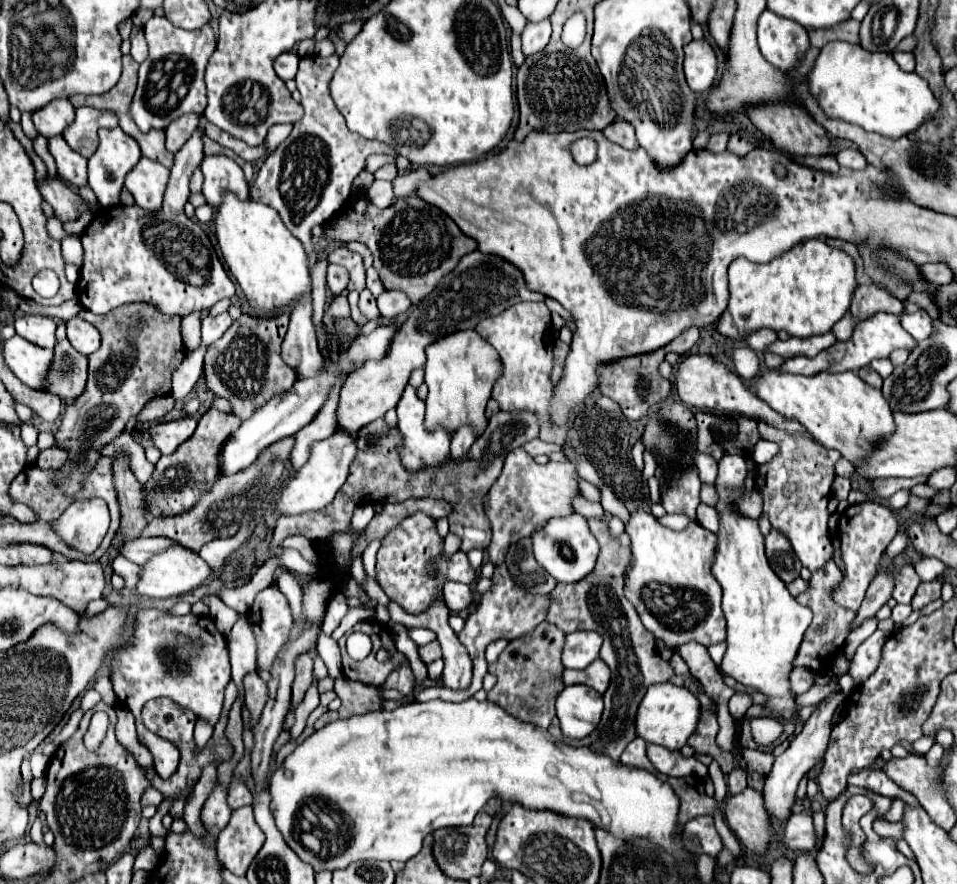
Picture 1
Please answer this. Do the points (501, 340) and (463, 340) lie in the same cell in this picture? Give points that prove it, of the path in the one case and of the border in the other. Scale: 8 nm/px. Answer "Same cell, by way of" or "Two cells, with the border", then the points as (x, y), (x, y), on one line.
Two cells, with the border (475, 330), (489, 345), (494, 347), (494, 350), (498, 351), (502, 359), (502, 375), (493, 387), (492, 398)

